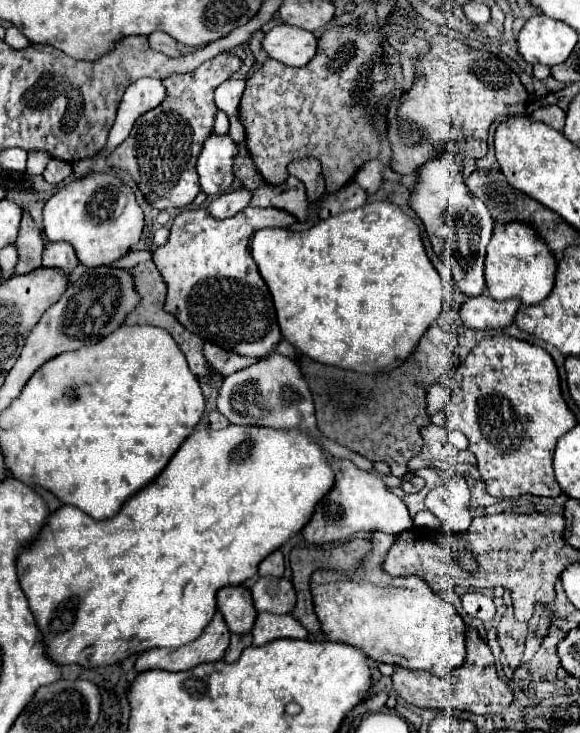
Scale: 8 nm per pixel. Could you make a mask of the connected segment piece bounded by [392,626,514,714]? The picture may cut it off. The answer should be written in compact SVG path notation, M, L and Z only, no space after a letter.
M468 626L466 630L466 660L462 668L448 672L444 678L438 678L422 670L396 668L392 674L392 682L394 682L394 690L408 704L414 704L420 708L436 708L436 710L458 708L472 714L498 714L514 700L510 686L504 680L500 680L496 674L494 656L488 644L478 636L478 632L472 626Z

